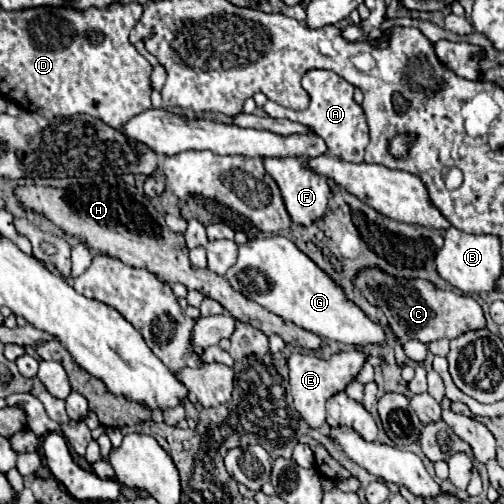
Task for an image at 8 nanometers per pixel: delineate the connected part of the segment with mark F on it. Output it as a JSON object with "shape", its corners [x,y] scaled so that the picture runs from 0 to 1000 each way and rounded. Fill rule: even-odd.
{"shape":[[[532,313],[532,317],[524,317],[524,329],[528,329],[528,341],[548,357],[563,409],[567,409],[567,421],[583,444],[615,448],[619,440],[635,437],[647,425],[659,377],[643,353],[635,353],[619,337],[603,333],[603,325],[587,313]]]}

